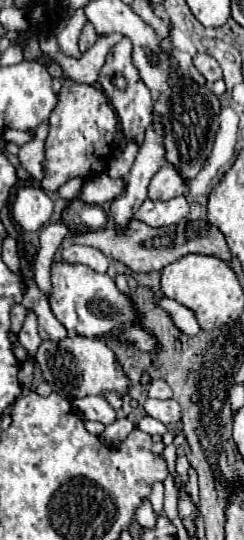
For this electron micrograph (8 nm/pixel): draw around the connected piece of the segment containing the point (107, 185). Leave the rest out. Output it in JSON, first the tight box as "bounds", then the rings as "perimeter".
{"bounds":[81,173,125,205],"perimeter":[[[99,173],[83,183],[81,199],[91,205],[103,205],[105,201],[113,201],[117,195],[121,195],[125,191],[125,185],[125,179],[111,179],[107,173]]]}

